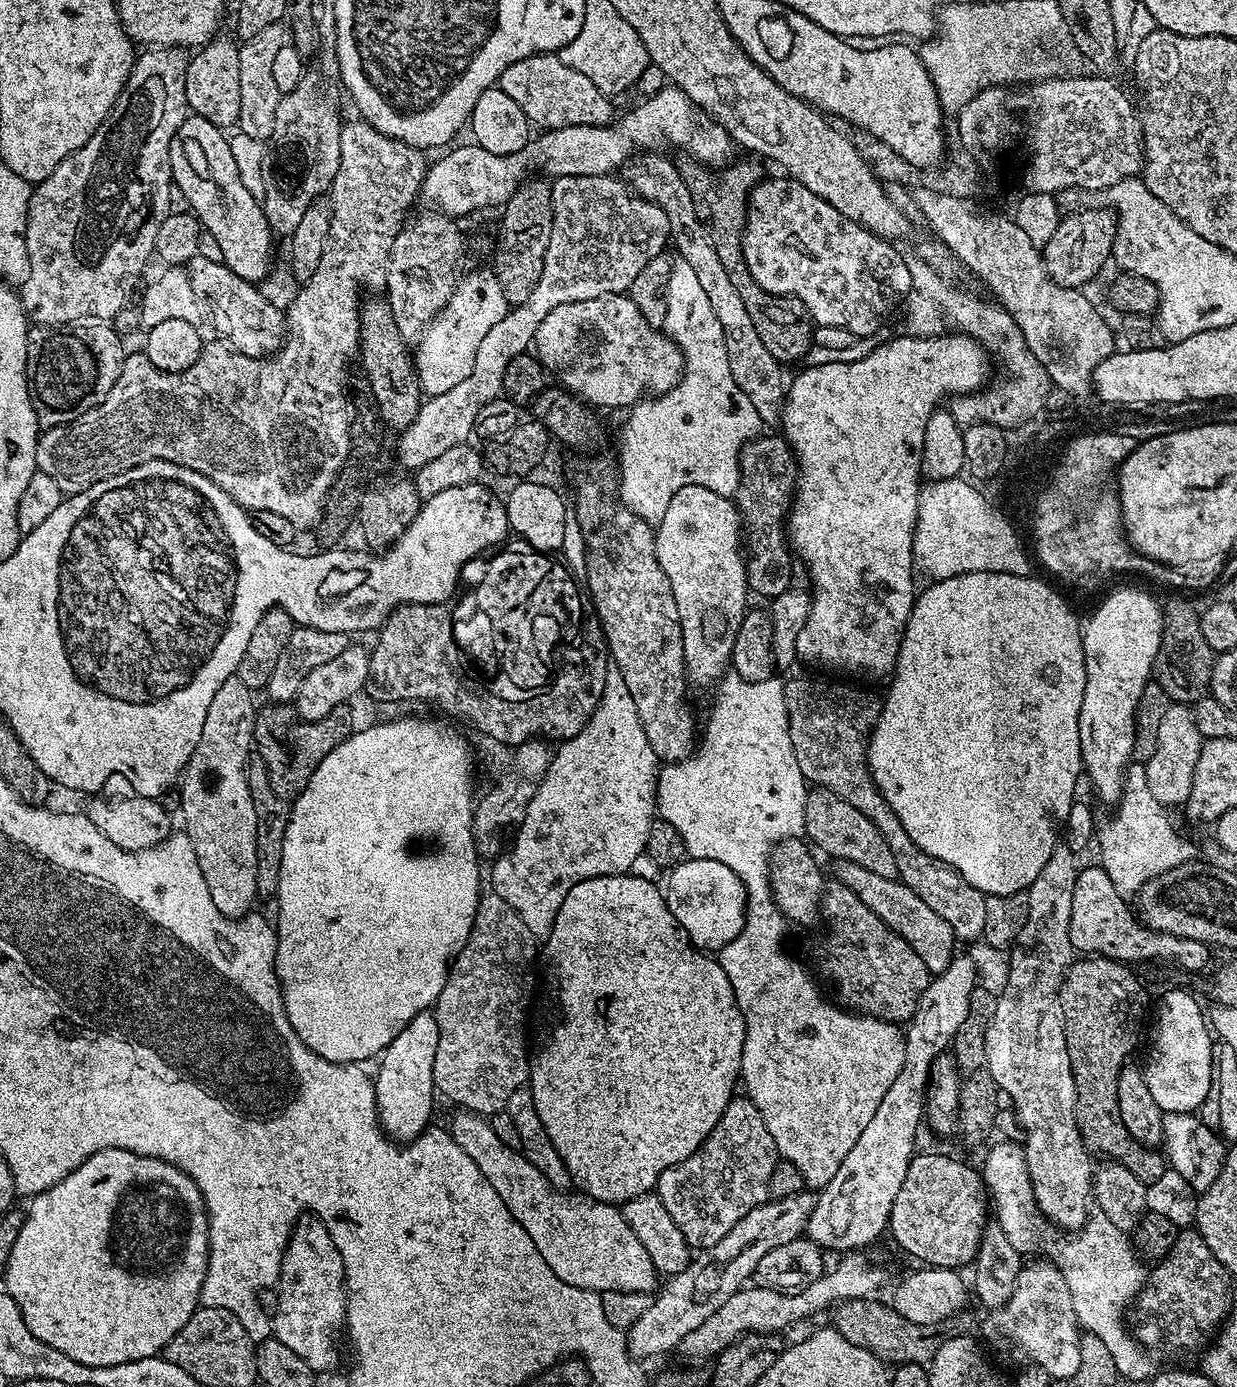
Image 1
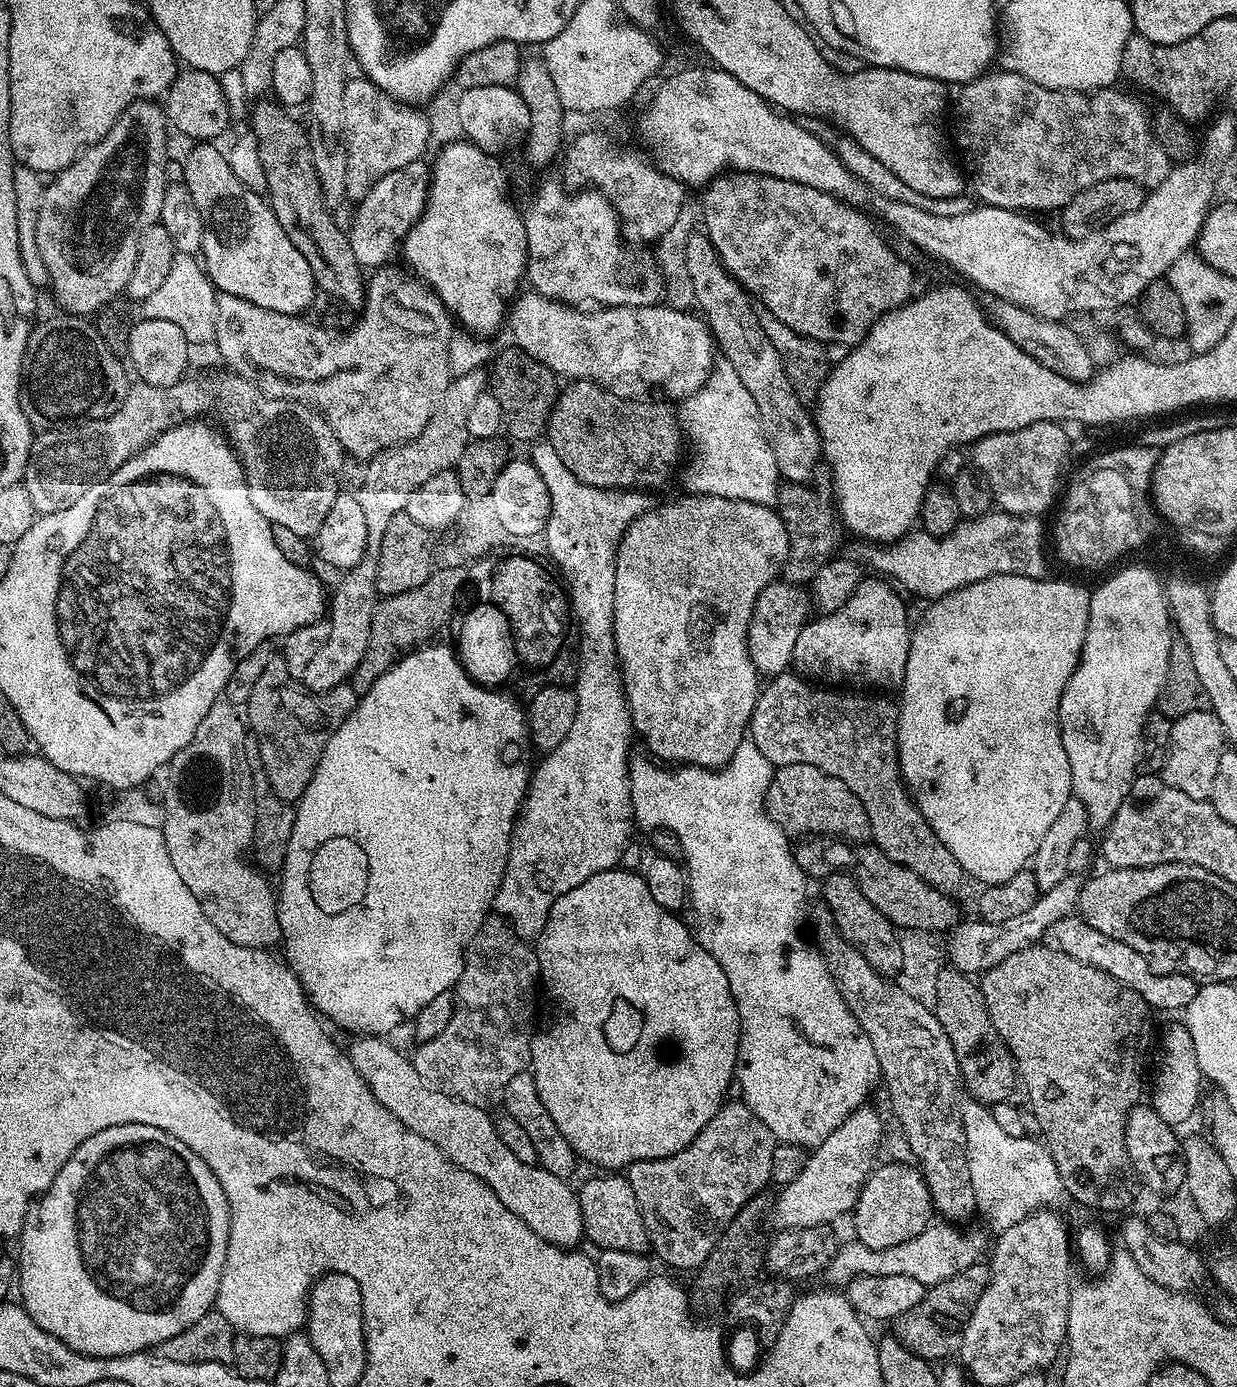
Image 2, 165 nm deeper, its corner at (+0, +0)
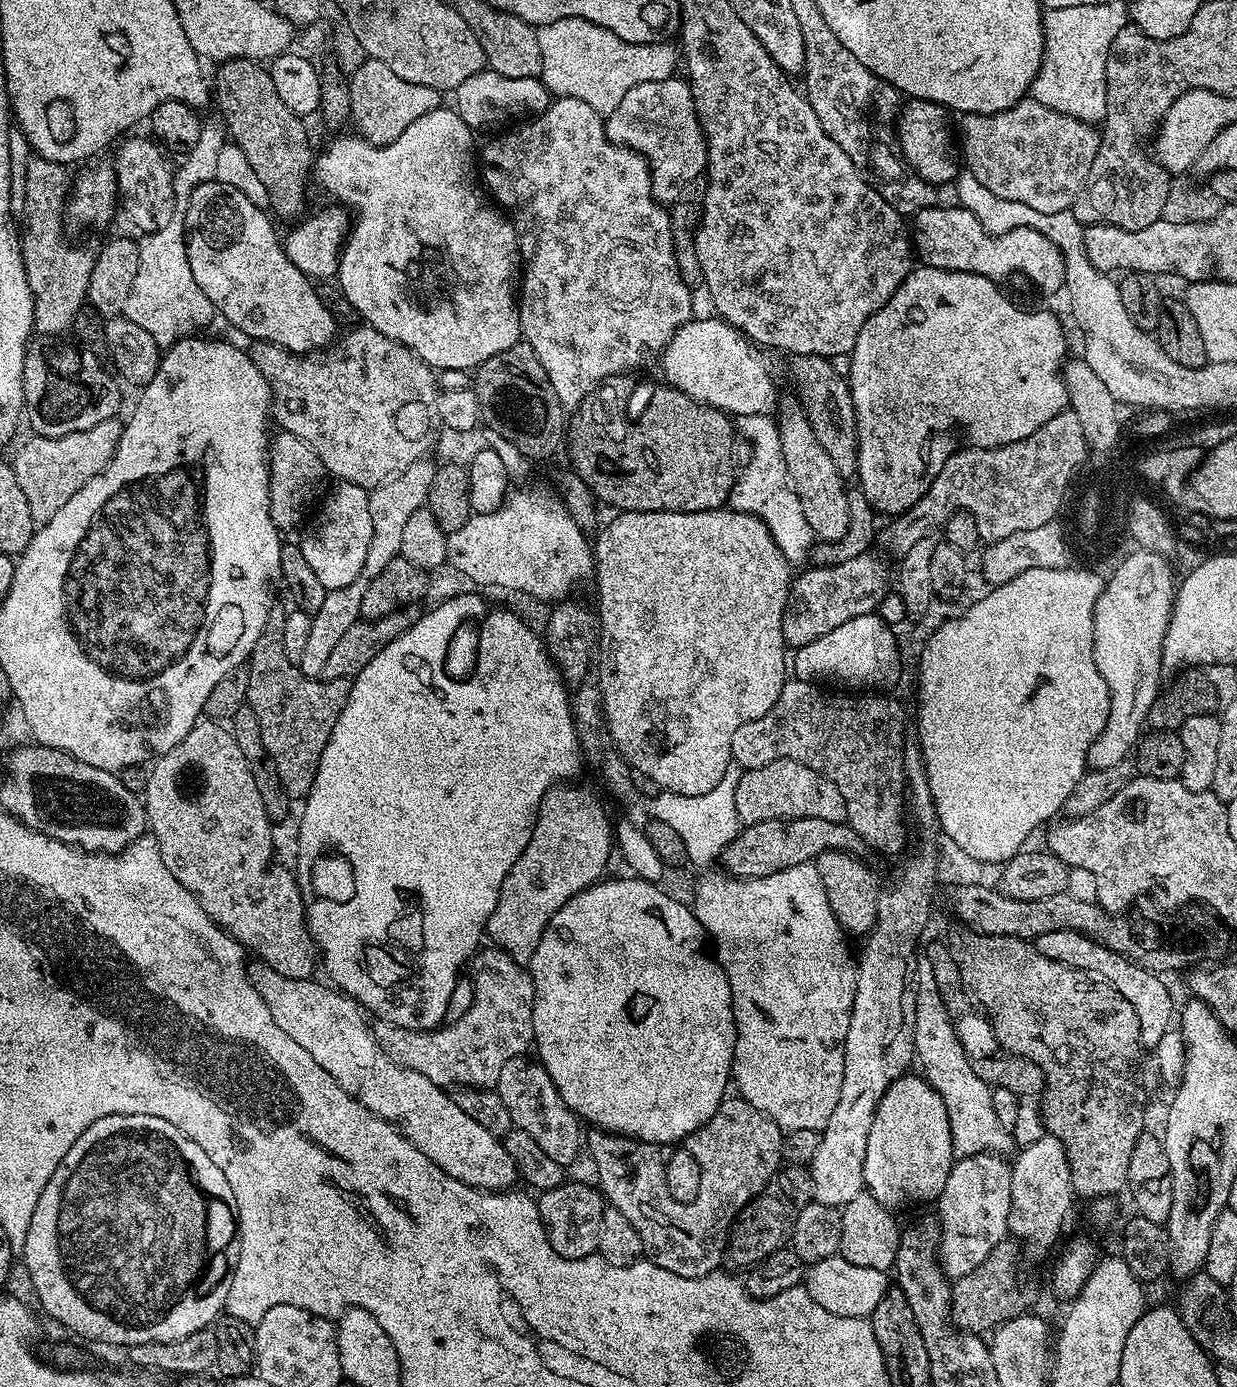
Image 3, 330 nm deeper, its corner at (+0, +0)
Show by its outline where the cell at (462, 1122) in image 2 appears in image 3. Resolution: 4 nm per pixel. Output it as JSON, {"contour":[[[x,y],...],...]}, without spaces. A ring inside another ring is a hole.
{"contour":[[[253,964],[253,968],[251,965],[247,969],[248,978],[260,991],[261,998],[270,1010],[270,1018],[278,1026],[278,1030],[294,1038],[294,1042],[298,1042],[298,1046],[302,1046],[302,1050],[306,1050],[306,1054],[310,1054],[310,1058],[314,1058],[314,1062],[318,1062],[318,1066],[322,1066],[322,1070],[326,1070],[326,1074],[330,1074],[330,1078],[334,1078],[334,1082],[338,1082],[342,1090],[356,1097],[362,1106],[366,1106],[374,1115],[382,1117],[416,1149],[422,1150],[427,1163],[450,1174],[450,1178],[485,1192],[503,1192],[515,1185],[512,1183],[517,1183],[516,1163],[504,1149],[503,1139],[486,1126],[482,1126],[482,1122],[466,1114],[466,1110],[462,1110],[462,1106],[458,1106],[445,1089],[430,1082],[430,1078],[422,1078],[422,1074],[406,1070],[390,1058],[386,1058],[382,1046],[378,1046],[374,1038],[369,1021],[364,1021],[365,1013],[352,997],[345,996],[343,992],[327,983],[319,984],[316,978],[295,980],[278,974],[265,964]]]}

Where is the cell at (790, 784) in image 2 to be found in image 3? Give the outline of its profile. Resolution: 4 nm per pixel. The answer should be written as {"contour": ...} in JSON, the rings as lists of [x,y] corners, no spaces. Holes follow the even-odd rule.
{"contour":[[[793,760],[766,762],[766,766],[741,771],[734,794],[734,806],[736,818],[744,826],[767,820],[798,818],[822,818],[822,822],[843,824],[848,818],[842,790],[838,790],[838,786],[830,782],[830,778],[810,770],[810,766],[802,766],[802,762]]]}

